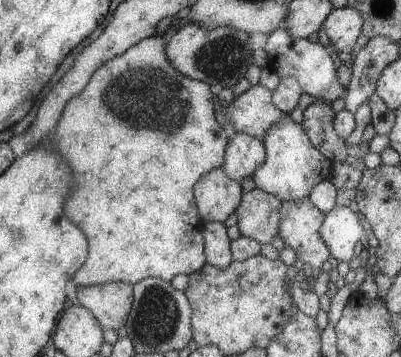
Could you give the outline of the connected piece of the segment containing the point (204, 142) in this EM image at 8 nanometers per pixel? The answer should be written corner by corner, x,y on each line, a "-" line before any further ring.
156,35
146,38
139,44
132,46
132,49
126,50
123,54
116,55
115,58
106,62
99,70
95,71
86,89
68,102
49,146
52,146
52,150
64,158
68,158
68,166
72,166
72,170
76,170
76,190
72,190
72,198
68,198
68,220
72,220
86,234
89,255
84,265
75,273
74,282
77,288
117,281
134,286
149,277
172,281
178,274
190,276
207,265
206,246
202,244
203,230
200,230
202,220
198,216
199,211
193,189
194,184
202,176
213,169
222,167
222,162
225,162
224,150
227,150
226,144
229,144
228,134
216,122
214,102
210,102
212,92
208,86
208,83
179,74
167,58
166,45
162,36

